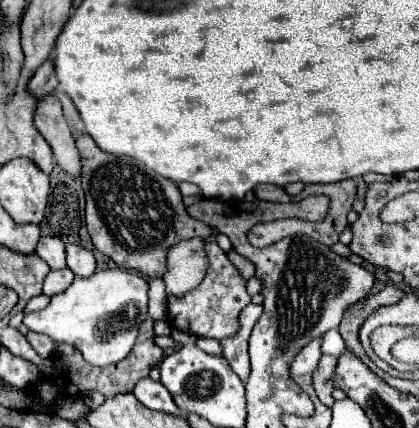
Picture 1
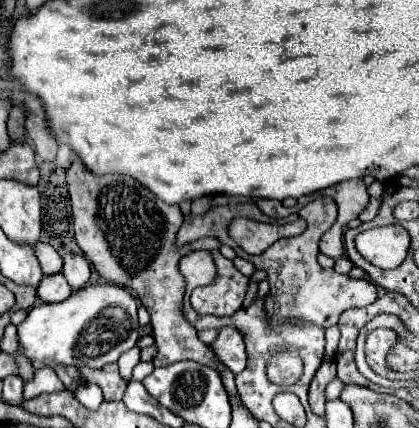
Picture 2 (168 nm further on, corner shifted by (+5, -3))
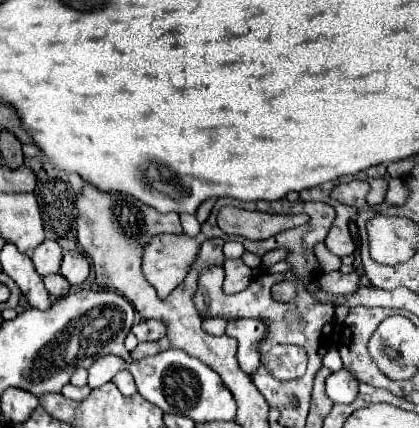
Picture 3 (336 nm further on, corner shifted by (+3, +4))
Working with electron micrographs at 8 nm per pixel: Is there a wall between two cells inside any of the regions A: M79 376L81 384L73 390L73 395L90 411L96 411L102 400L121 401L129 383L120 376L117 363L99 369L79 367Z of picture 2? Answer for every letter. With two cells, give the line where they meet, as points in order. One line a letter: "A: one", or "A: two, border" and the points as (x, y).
A: two, border (81, 381), (93, 382), (100, 389), (102, 399)

